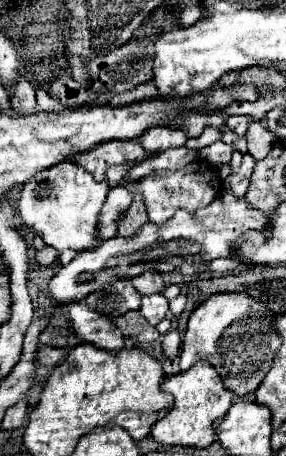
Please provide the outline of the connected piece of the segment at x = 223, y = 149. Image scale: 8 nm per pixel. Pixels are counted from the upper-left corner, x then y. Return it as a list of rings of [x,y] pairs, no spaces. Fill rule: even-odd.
[[[215,142],[203,150],[199,150],[199,158],[209,162],[209,164],[229,164],[233,156],[233,146],[225,144],[225,142]]]

